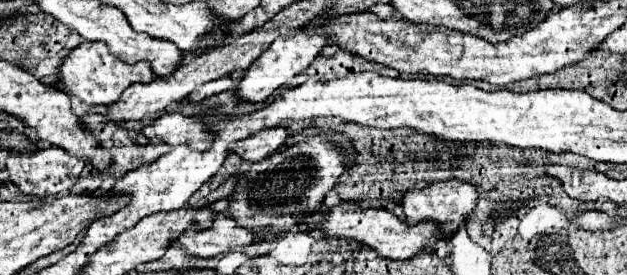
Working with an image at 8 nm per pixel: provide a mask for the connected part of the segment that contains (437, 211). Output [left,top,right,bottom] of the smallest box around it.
[402,181,478,237]

